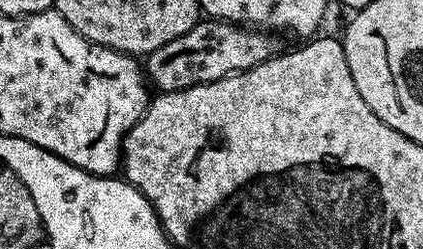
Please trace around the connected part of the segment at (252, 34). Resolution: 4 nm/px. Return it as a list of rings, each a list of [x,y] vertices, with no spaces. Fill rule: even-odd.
[[[201,20],[191,32],[183,32],[179,40],[155,48],[144,59],[143,69],[148,85],[157,92],[186,90],[199,84],[214,82],[228,74],[238,74],[241,70],[255,68],[276,54],[282,53],[283,46],[276,33],[261,28],[250,28],[245,24],[224,20]]]

